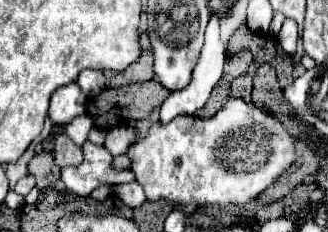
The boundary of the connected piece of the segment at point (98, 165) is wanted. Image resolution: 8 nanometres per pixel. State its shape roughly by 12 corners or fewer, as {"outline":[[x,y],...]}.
{"outline":[[83,143],[79,167],[63,167],[67,191],[89,197],[101,185],[135,180],[131,169],[111,169],[103,145]]}

